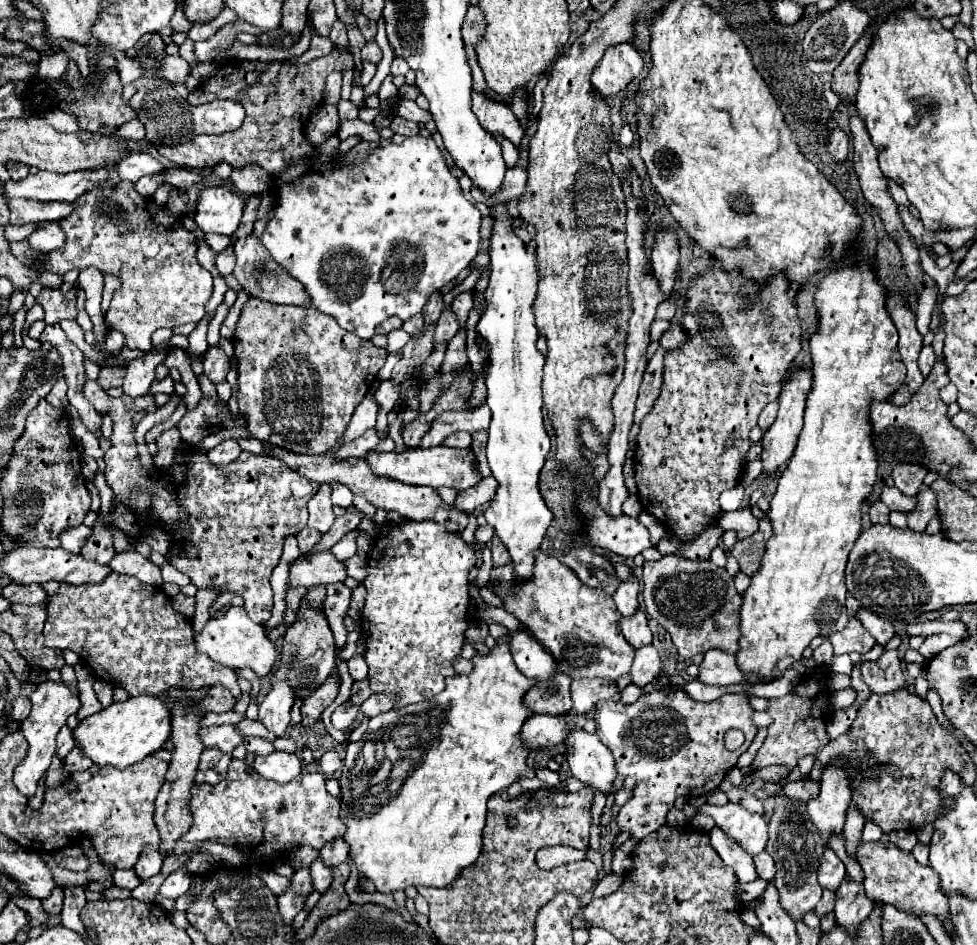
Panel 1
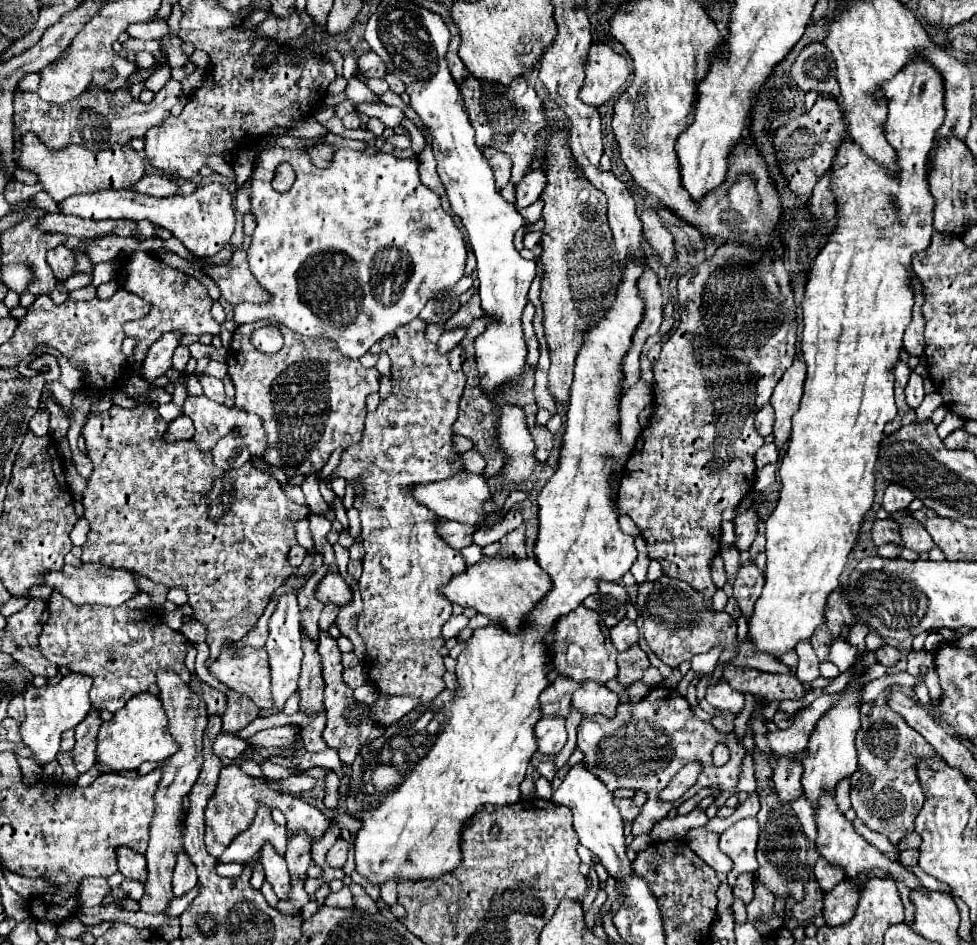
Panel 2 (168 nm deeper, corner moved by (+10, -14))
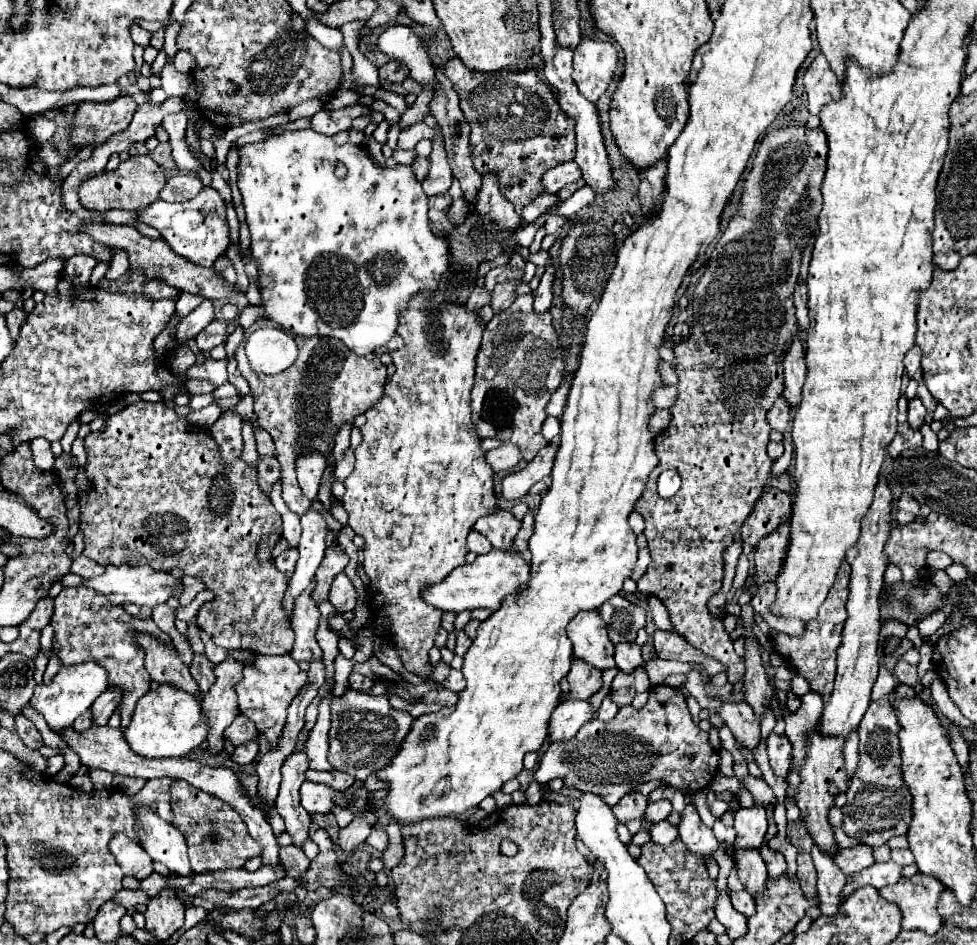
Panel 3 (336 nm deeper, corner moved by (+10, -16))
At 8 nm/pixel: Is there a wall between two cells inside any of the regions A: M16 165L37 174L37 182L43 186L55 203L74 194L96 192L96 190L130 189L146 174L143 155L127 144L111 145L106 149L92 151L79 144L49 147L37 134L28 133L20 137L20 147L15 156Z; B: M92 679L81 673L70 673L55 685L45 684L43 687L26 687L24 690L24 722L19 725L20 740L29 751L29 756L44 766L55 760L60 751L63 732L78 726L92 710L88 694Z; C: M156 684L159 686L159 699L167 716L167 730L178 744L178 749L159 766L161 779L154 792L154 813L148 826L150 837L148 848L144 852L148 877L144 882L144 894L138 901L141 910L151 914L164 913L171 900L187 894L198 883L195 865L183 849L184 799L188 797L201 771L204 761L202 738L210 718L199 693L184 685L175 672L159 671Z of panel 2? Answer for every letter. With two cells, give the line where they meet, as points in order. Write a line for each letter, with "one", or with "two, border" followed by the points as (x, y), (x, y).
A: one
B: one
C: two, border (183, 851), (177, 855), (171, 875), (172, 899)

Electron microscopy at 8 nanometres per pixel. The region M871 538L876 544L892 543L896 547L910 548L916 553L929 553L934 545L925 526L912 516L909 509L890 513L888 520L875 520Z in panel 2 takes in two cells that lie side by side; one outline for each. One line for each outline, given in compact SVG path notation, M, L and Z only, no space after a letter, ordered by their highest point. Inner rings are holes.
M901 509L889 514L889 520L896 523L898 533L904 547L916 553L930 552L933 549L933 539L925 526L912 516L909 509Z
M889 519L875 520L871 528L871 538L876 544L892 543L896 544L896 547L904 547L898 533L898 526Z

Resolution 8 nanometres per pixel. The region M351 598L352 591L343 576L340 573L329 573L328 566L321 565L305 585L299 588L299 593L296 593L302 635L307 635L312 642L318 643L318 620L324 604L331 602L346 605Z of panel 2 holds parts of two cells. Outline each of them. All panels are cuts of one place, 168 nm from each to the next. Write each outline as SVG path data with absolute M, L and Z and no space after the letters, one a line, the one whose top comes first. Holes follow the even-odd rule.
M321 565L315 573L312 573L305 585L299 588L299 593L296 593L296 600L300 608L302 635L307 635L307 638L315 643L319 641L320 626L318 626L318 620L324 608L324 604L315 597L315 589L325 573L329 573L328 566Z
M325 573L323 578L320 579L318 586L316 586L315 597L322 604L331 602L346 605L351 601L352 591L340 573Z

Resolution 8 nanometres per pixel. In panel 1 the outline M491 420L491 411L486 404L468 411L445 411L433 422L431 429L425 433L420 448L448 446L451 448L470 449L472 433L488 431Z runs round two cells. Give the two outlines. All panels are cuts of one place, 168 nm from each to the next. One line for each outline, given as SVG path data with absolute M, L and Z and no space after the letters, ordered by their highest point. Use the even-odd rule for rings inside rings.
M486 404L468 411L445 411L433 422L431 429L425 433L420 448L433 448L444 445L445 437L465 431L475 433L488 431L491 411Z
M459 431L445 437L444 446L451 448L470 449L472 441L472 433Z

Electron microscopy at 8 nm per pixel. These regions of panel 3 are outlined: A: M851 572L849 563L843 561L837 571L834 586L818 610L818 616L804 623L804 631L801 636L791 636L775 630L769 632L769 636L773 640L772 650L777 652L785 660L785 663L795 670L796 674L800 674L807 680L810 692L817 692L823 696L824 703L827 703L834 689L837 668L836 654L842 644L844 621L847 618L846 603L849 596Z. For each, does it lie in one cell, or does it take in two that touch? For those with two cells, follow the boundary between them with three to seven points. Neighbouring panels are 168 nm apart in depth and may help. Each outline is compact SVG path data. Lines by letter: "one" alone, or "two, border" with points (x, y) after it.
A: one

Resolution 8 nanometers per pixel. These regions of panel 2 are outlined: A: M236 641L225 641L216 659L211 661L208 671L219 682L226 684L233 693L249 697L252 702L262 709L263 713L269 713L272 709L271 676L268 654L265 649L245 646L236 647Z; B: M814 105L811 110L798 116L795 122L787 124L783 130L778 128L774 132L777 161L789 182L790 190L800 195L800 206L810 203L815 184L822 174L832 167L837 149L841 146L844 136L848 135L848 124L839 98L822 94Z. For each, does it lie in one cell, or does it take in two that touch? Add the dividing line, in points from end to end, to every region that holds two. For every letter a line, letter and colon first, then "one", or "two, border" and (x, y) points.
A: one
B: one

